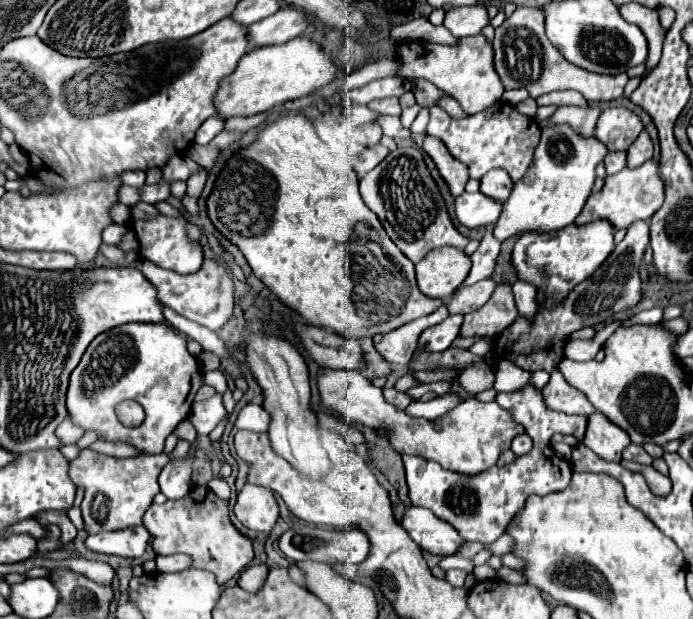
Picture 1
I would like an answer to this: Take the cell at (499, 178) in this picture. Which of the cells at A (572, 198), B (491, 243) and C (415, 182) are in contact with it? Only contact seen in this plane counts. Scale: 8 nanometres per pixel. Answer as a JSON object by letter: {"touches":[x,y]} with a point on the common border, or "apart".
{"A":{"touches":[509,194]},"B":"apart","C":"apart"}

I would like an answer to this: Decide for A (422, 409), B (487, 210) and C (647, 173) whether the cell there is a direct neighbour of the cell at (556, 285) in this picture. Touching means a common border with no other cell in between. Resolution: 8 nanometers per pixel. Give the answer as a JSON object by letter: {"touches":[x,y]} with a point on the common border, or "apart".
{"A":"apart","B":"apart","C":{"touches":[594,221]}}

